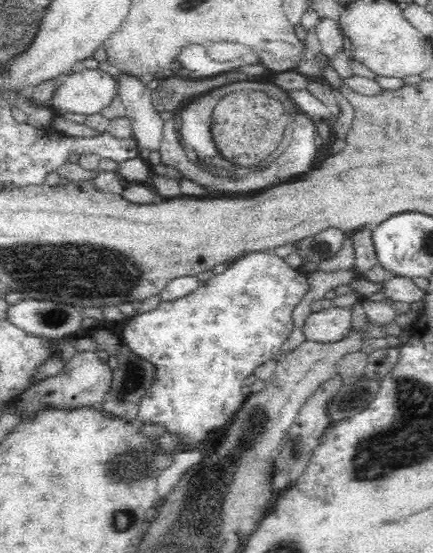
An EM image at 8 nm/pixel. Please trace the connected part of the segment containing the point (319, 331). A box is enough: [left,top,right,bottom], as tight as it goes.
[303,305,357,342]

